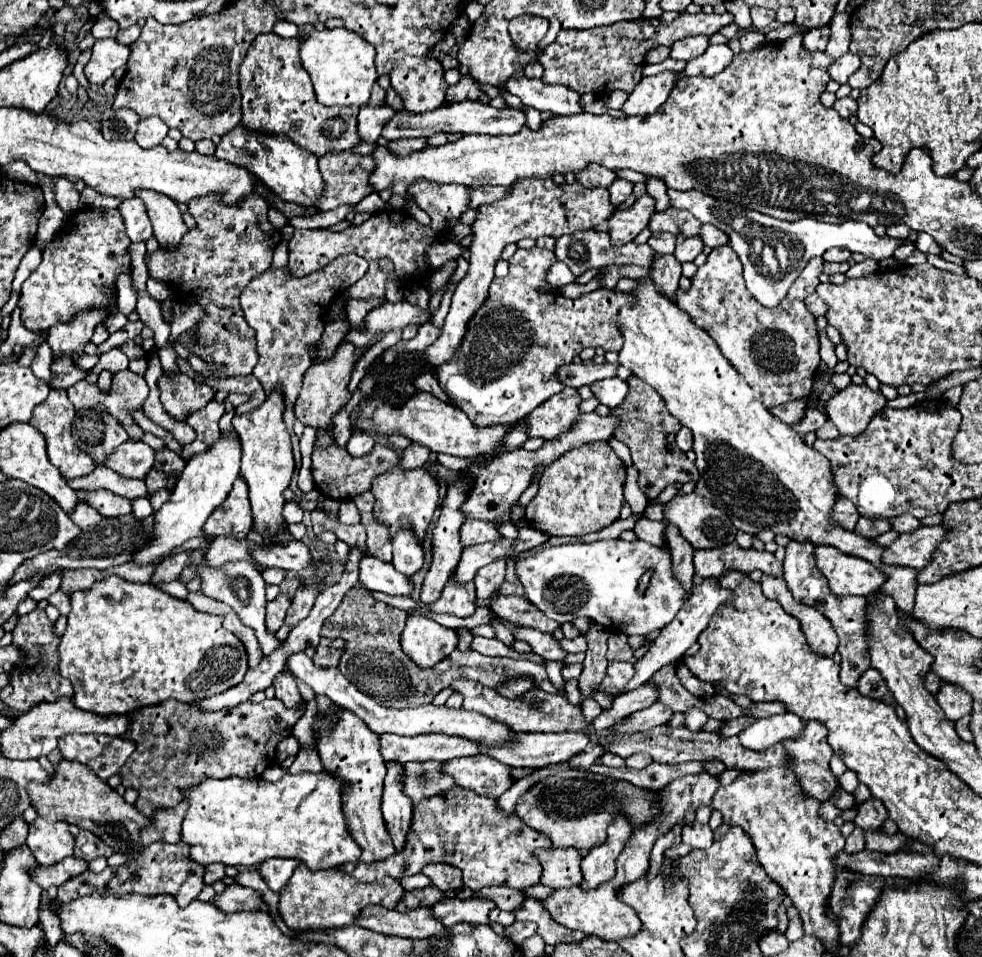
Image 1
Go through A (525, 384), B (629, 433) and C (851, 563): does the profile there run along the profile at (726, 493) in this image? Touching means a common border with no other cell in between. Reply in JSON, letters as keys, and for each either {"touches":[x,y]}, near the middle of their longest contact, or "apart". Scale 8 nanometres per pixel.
{"A":{"touches":[617,324]},"B":{"touches":[660,396]},"C":{"touches":[859,557]}}

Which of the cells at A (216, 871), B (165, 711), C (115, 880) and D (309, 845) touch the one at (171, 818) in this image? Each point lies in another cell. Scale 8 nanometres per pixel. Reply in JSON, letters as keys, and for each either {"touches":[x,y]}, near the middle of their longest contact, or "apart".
{"A":"apart","B":{"touches":[165,807]},"C":{"touches":[161,841]},"D":{"touches":[183,818]}}

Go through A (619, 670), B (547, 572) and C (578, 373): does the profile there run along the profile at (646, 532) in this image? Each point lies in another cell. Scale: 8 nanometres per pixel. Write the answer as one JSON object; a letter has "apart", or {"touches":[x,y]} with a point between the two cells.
{"A":"apart","B":{"touches":[649,543]},"C":"apart"}

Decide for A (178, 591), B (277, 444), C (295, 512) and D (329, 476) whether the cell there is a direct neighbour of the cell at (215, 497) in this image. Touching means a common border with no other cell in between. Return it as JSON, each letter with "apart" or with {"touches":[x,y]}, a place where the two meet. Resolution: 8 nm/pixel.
{"A":"apart","B":{"touches":[242,454]},"C":"apart","D":"apart"}

